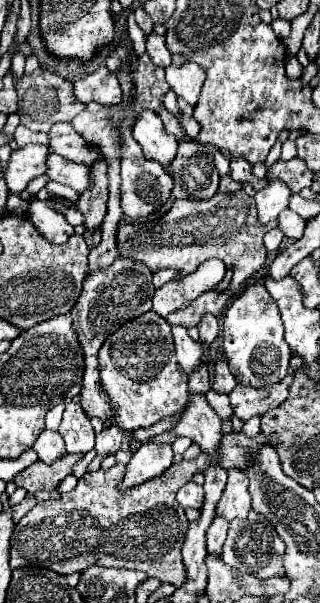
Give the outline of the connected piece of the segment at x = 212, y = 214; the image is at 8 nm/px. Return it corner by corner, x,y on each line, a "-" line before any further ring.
216,192
210,200
174,200
172,208
164,212
158,220
150,222
122,222
118,226
118,256
138,260
150,268
150,272
158,272
164,268
178,270
178,276
174,280
180,280
182,276
192,274
202,260
208,258
220,258
226,268
232,272
232,280
226,290
206,290
196,300
192,300
188,306
178,308
174,314
170,314
166,320
170,324
182,324
186,328
196,326
204,314
222,314
228,300
232,300
240,288
250,282
248,278
254,276
264,268
266,262
266,248
264,248
264,234
274,228
278,222
262,226
258,224
258,218
254,216
254,200
244,192
236,194
222,194

